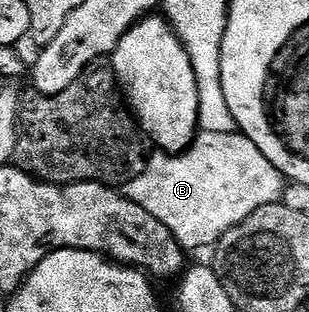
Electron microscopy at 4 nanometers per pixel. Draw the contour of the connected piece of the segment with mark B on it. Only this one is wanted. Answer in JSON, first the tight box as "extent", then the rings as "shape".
{"extent":[122,131,285,251],"shape":[[[202,131],[183,153],[153,152],[144,173],[123,184],[122,192],[168,228],[183,250],[192,251],[215,246],[224,232],[257,209],[281,202],[285,188],[285,176],[242,132]]]}

